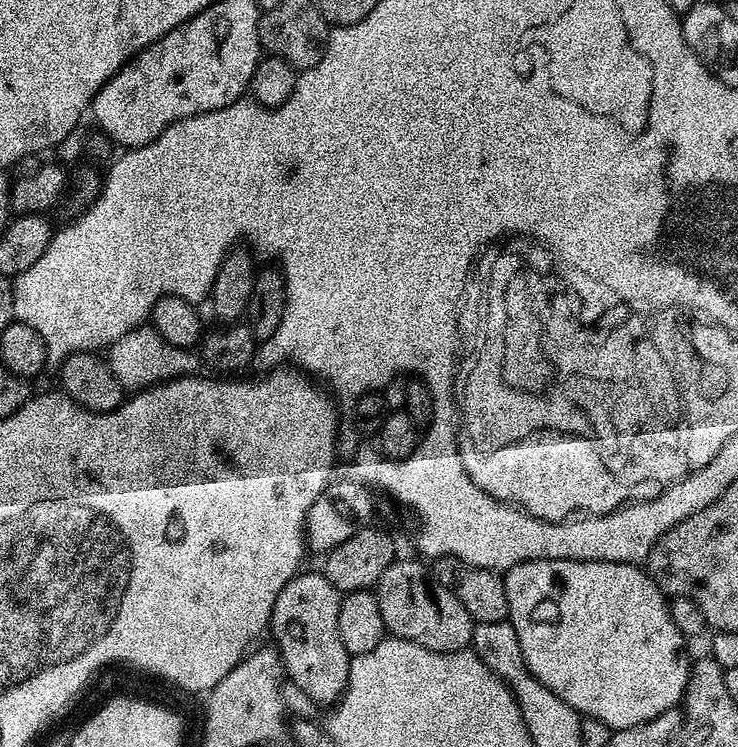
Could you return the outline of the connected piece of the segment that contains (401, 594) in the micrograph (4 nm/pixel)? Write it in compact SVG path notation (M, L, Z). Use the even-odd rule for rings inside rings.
M397 558L392 561L392 565L382 574L382 578L375 586L375 594L378 598L378 610L382 610L382 622L385 629L393 637L406 639L410 642L417 643L418 646L426 647L427 650L435 652L463 652L472 643L472 629L474 621L470 614L466 614L466 606L458 602L455 594L444 587L439 580L430 575L429 569L419 564L421 561L403 560Z

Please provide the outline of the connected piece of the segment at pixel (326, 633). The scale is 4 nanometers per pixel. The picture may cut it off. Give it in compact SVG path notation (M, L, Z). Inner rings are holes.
M304 570L290 582L286 582L282 594L278 594L278 602L274 602L270 636L272 632L273 638L276 639L274 644L280 653L280 663L284 666L287 679L297 683L316 706L335 705L344 693L350 674L351 659L346 646L342 646L342 634L338 634L338 610L341 599L342 593L324 577L323 571L307 572Z

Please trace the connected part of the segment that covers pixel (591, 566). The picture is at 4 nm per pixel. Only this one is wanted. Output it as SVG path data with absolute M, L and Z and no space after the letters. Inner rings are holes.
M531 560L509 568L503 573L508 599L508 620L514 626L518 646L522 658L526 662L528 672L535 680L542 682L562 702L579 712L581 717L598 718L598 722L606 722L614 730L636 728L640 724L650 722L650 718L658 718L666 710L677 707L684 699L684 691L688 685L690 659L684 653L686 637L674 626L674 618L670 618L669 601L665 593L660 591L651 576L643 567L634 564L619 564L618 562L582 562L581 560Z

